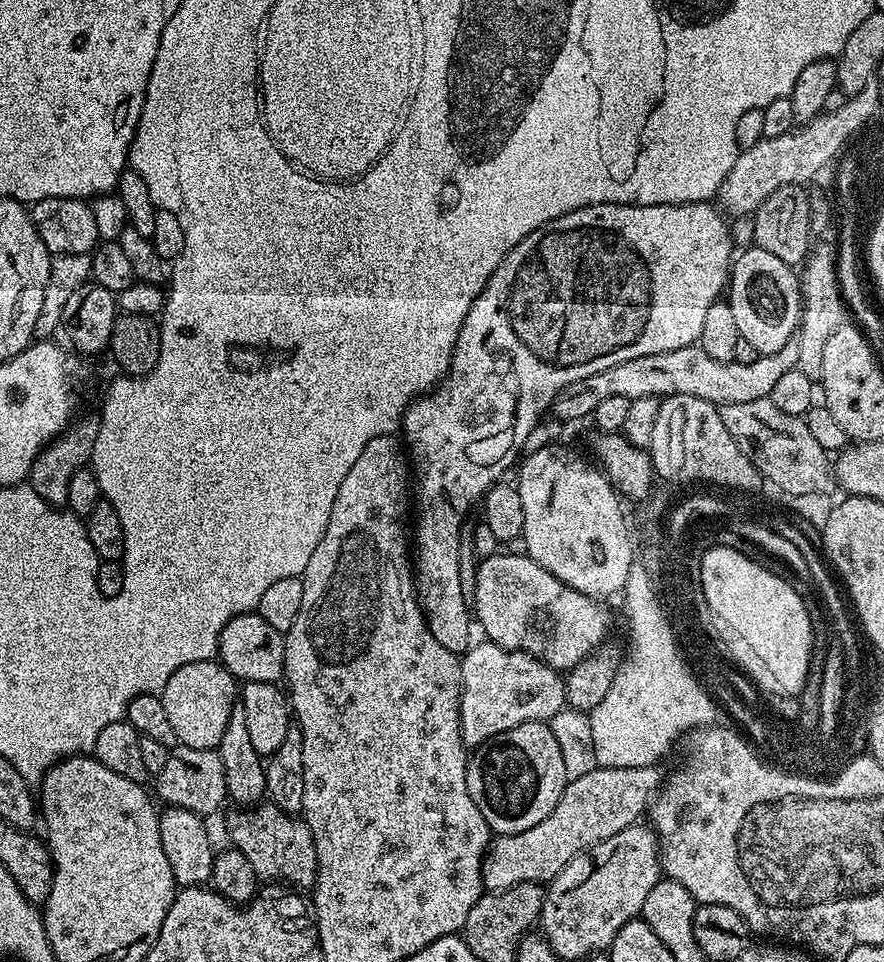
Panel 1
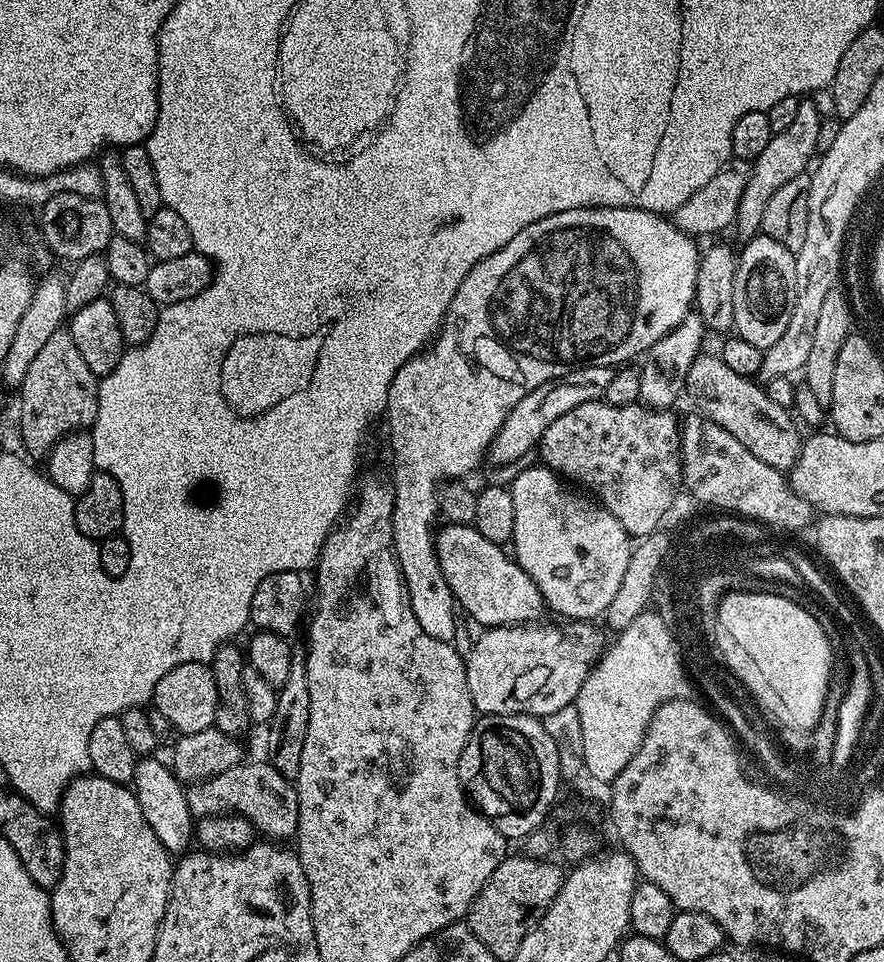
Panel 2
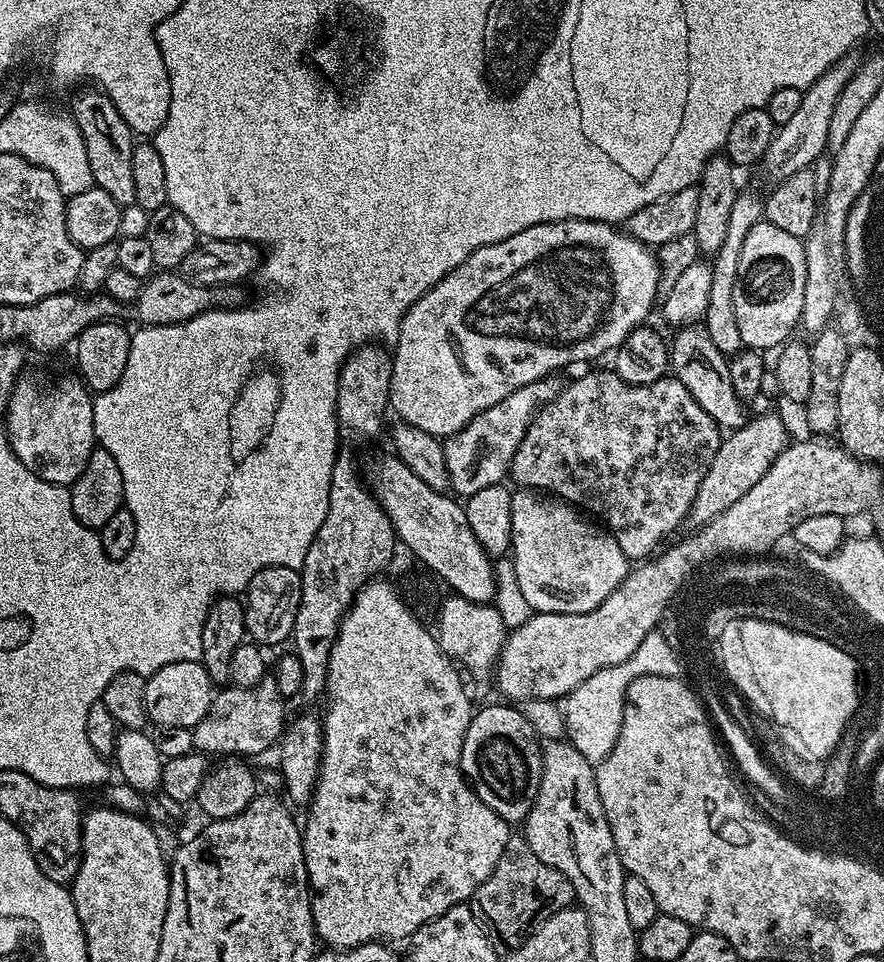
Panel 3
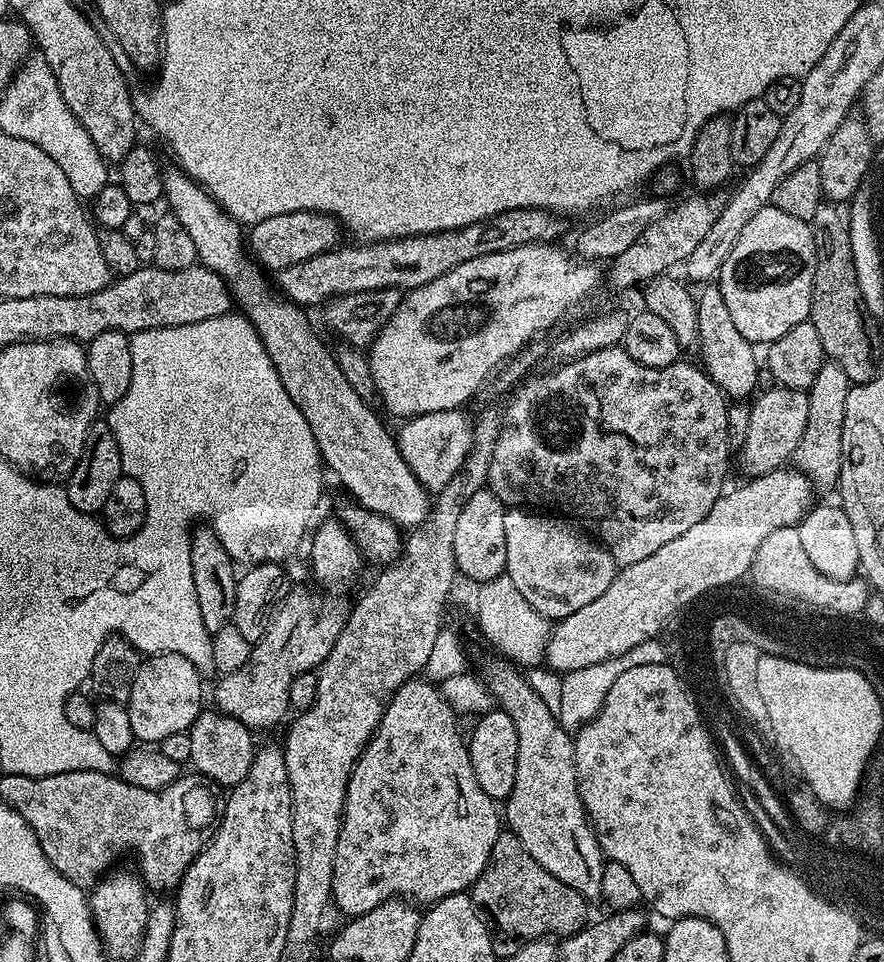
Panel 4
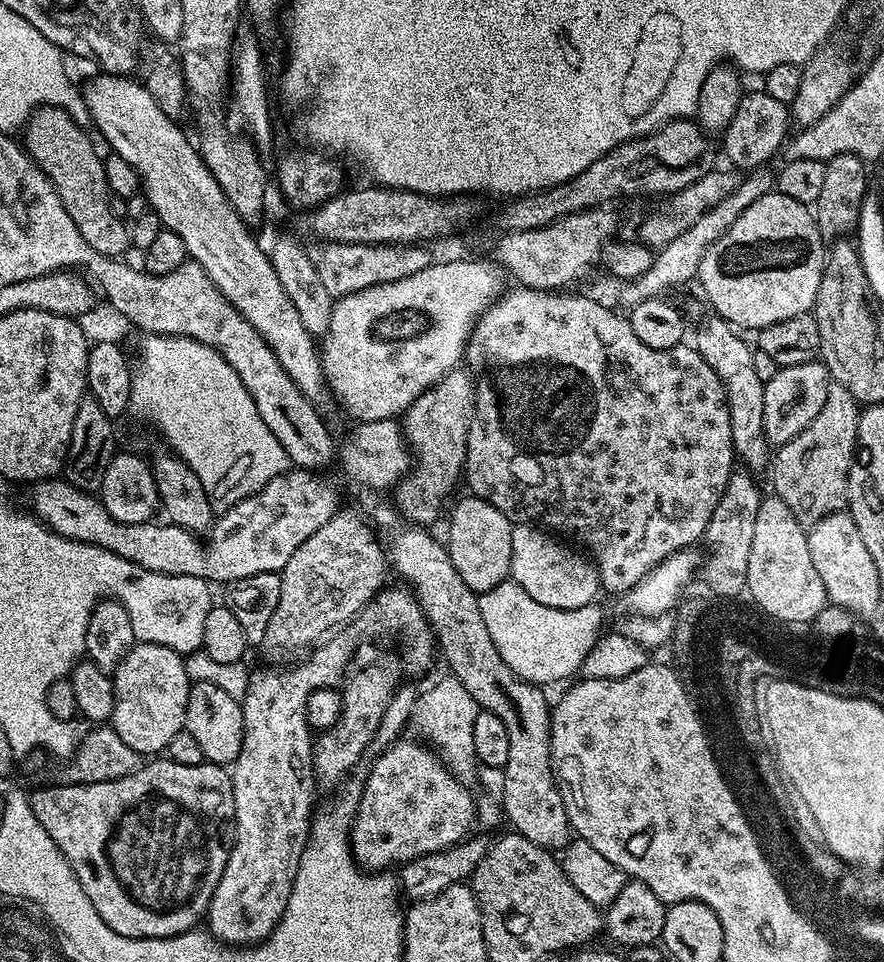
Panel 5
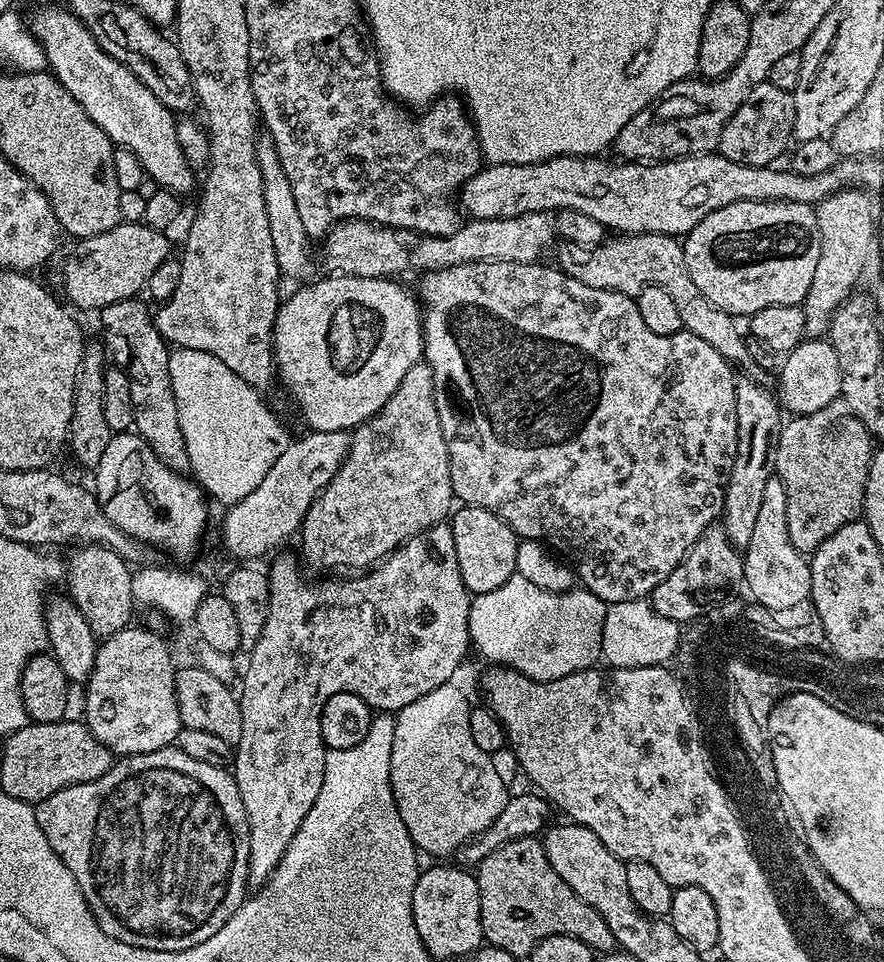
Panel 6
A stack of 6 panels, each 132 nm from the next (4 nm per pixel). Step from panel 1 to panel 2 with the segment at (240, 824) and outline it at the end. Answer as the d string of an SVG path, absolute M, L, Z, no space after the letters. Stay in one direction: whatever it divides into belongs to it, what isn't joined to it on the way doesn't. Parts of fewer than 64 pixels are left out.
M241 762L222 774L187 785L188 805L193 817L239 814L246 817L261 837L272 842L288 842L296 835L298 826L298 794L293 781L271 764Z

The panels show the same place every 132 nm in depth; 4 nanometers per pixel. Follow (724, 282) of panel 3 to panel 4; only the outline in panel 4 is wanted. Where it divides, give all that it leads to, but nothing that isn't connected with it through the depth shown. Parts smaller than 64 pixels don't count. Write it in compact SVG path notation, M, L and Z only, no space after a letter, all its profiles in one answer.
M709 282L699 291L696 296L699 361L708 377L720 387L725 397L736 402L743 401L757 391L756 379L760 368L756 360L757 349L746 338L742 338L742 334L738 334L736 323L733 322L730 309L726 306L726 298L722 298L720 287Z

